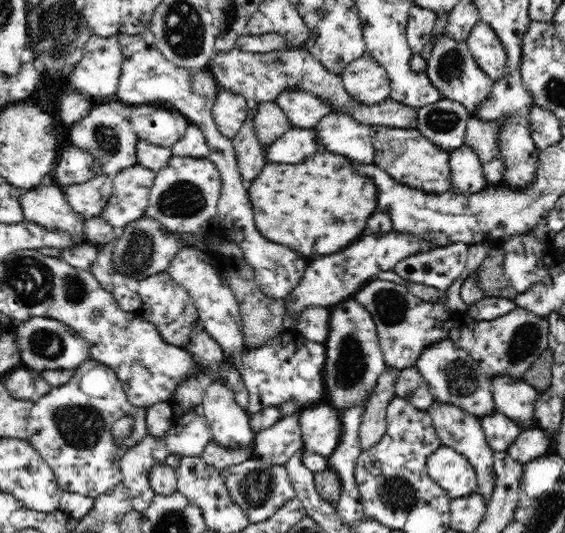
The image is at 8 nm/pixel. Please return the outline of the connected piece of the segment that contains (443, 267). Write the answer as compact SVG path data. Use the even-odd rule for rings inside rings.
M461 242L444 247L434 246L426 252L403 258L393 271L404 280L433 286L445 292L464 270L469 246Z

